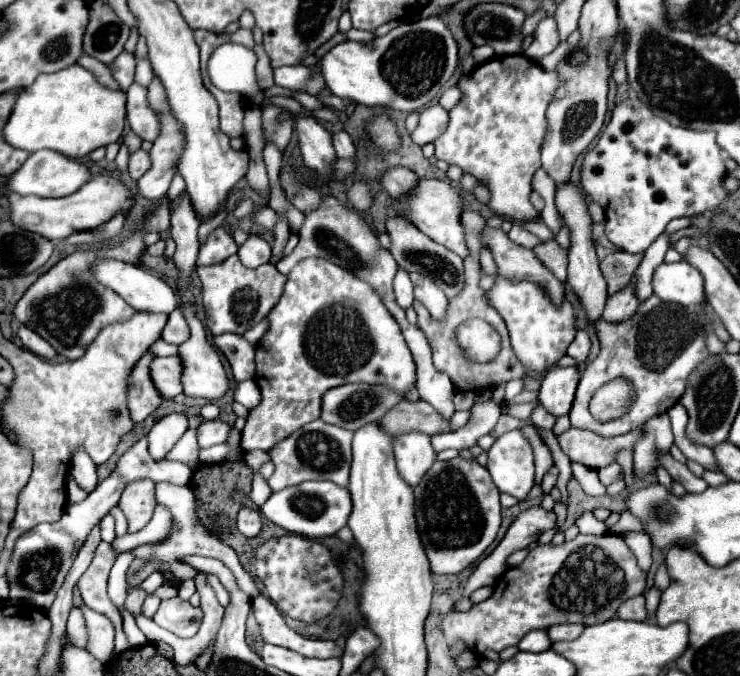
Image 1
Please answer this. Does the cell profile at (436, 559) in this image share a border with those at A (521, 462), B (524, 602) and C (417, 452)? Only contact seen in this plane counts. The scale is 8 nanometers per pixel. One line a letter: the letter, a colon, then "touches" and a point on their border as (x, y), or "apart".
A: touches (492, 480)
B: apart
C: touches (424, 473)

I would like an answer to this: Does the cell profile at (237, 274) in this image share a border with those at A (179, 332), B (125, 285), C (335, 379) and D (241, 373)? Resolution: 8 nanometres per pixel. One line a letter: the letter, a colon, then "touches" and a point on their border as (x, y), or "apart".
A: apart
B: apart
C: touches (279, 298)
D: touches (229, 331)

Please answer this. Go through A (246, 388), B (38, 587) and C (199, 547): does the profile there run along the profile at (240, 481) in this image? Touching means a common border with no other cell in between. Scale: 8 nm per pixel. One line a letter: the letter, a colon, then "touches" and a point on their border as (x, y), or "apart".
A: apart
B: touches (190, 477)
C: touches (196, 508)

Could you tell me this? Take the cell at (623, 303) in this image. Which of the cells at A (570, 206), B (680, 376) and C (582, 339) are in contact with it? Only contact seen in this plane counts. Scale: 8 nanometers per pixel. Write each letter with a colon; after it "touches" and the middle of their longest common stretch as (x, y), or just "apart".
A: touches (604, 306)
B: touches (621, 320)
C: apart

